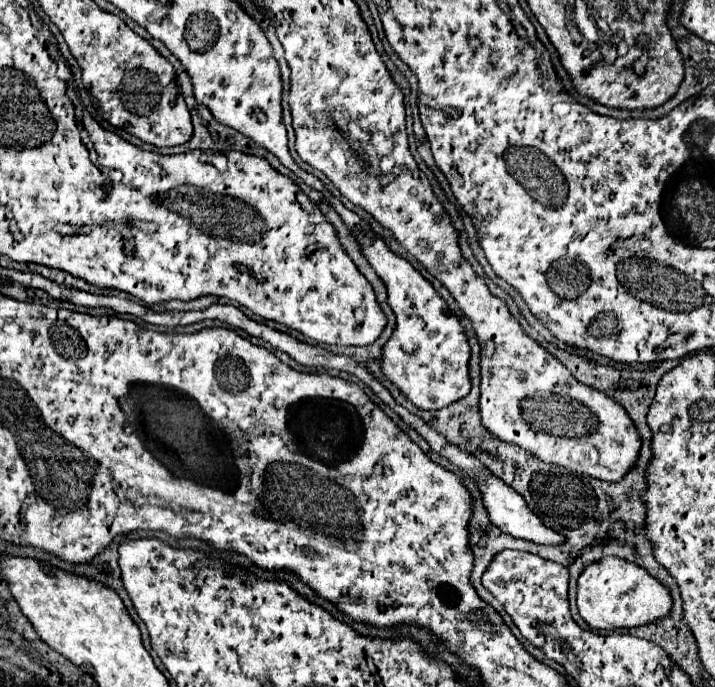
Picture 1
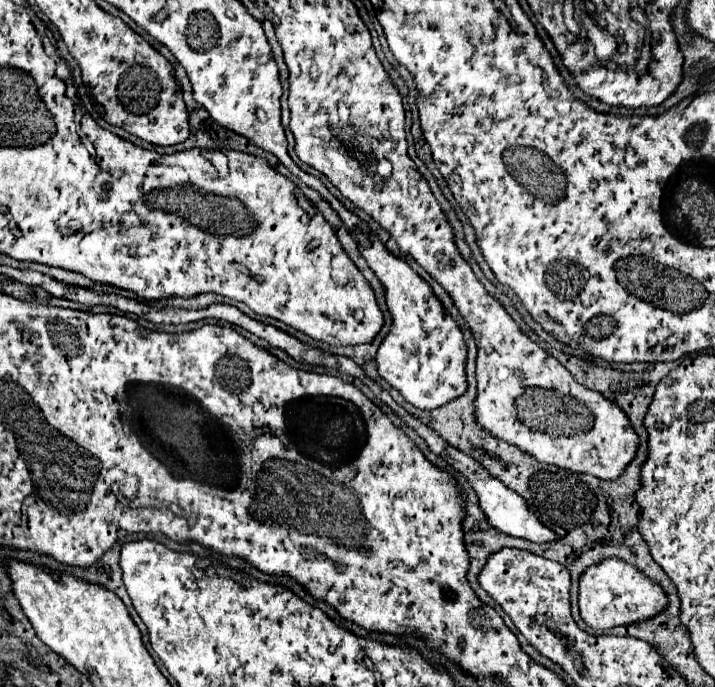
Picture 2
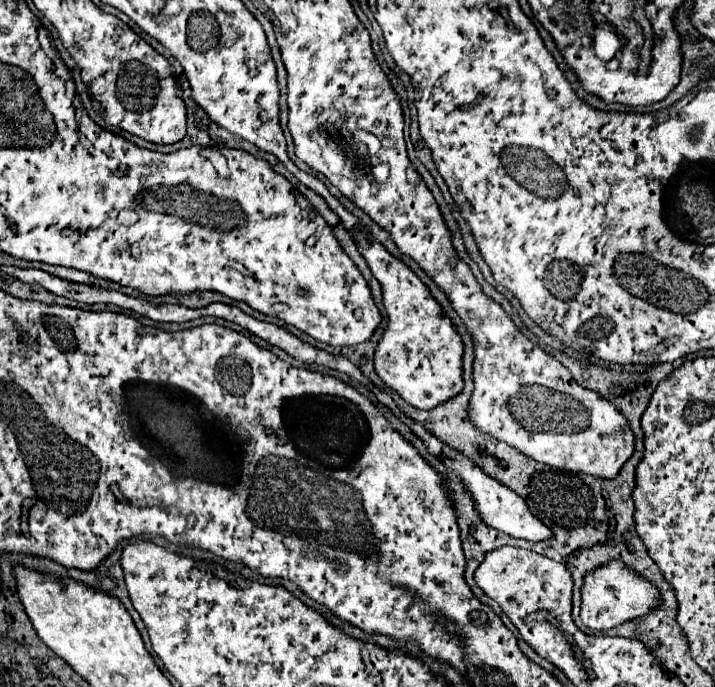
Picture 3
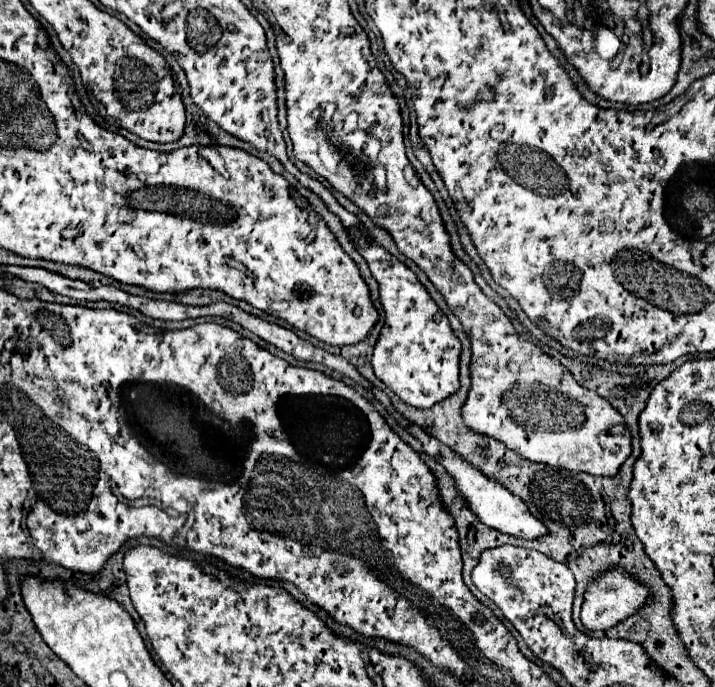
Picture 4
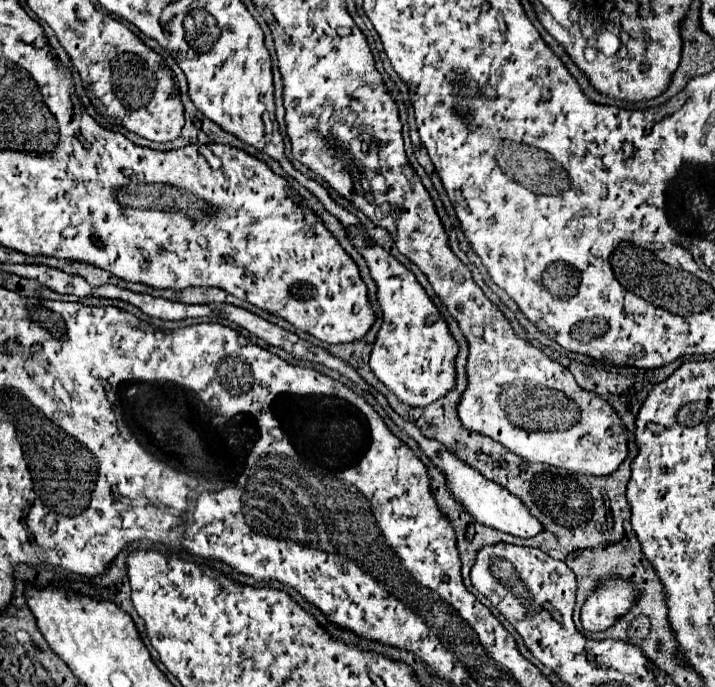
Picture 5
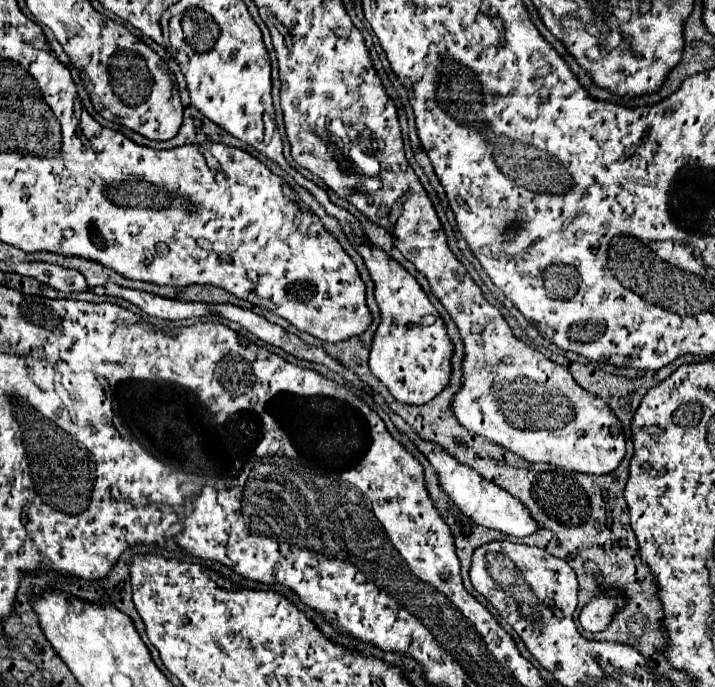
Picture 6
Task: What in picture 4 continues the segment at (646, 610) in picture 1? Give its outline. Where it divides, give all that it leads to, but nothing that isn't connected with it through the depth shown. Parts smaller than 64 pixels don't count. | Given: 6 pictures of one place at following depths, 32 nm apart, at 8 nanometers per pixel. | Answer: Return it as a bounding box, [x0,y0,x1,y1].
[582,570,648,630]

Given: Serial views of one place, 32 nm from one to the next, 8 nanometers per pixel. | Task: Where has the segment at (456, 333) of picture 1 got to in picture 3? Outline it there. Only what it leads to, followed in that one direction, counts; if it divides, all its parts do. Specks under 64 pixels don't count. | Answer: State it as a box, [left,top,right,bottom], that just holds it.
[362,242,464,410]

